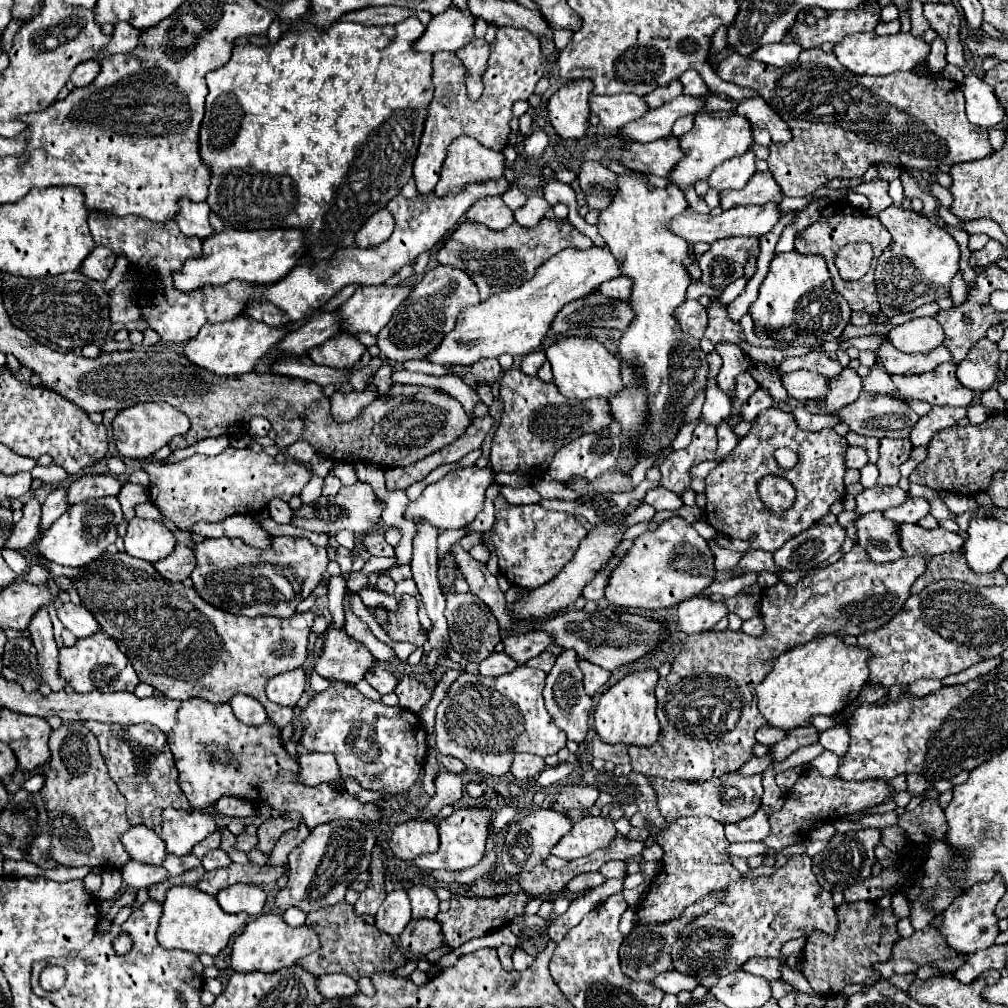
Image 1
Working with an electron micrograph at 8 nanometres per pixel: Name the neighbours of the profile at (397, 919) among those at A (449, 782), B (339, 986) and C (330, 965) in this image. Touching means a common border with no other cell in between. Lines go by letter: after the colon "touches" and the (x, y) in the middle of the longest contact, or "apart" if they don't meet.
A: apart
B: apart
C: touches (382, 931)

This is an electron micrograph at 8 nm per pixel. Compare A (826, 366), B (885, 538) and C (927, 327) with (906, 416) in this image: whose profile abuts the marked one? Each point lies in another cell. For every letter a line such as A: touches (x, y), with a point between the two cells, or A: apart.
A: apart
B: apart
C: apart

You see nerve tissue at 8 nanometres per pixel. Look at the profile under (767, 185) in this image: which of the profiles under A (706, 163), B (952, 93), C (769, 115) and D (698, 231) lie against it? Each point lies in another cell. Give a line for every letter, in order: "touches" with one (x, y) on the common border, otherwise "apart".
A: apart
B: touches (777, 183)
C: apart
D: touches (753, 205)

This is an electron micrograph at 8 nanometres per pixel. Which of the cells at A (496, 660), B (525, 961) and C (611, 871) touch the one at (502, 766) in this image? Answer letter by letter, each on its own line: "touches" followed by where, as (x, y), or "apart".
A: touches (499, 675)
B: apart
C: apart

